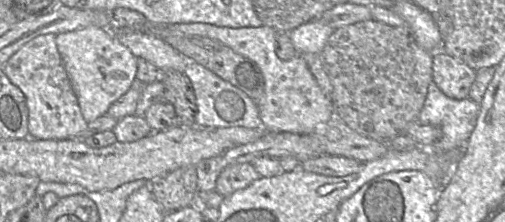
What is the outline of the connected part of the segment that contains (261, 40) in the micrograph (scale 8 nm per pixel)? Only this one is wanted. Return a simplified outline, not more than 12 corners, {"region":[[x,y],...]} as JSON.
{"region":[[265,25],[168,26],[208,37],[252,60],[264,78],[258,102],[267,132],[311,134],[334,117],[302,56],[277,57]]}

